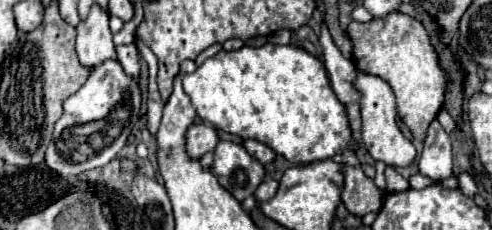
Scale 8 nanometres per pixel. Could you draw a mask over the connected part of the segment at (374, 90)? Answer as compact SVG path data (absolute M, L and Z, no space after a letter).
M356 71L354 89L360 91L360 115L362 115L362 145L376 161L384 161L392 167L406 167L414 161L416 149L414 145L402 135L396 123L396 99L390 85L376 77L362 71Z

